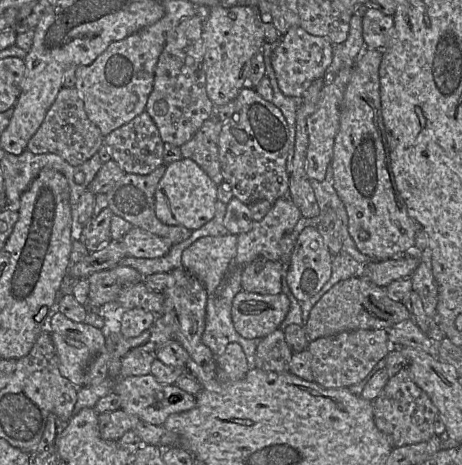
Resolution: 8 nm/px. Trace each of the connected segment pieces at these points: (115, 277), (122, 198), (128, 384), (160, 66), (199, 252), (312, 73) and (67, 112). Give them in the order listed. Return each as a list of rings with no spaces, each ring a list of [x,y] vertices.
[[[120,264],[95,272],[87,277],[89,282],[87,305],[101,307],[105,303],[116,302],[124,288],[144,281],[144,278],[136,269]]]
[[[164,163],[147,175],[124,173],[106,195],[108,199],[108,207],[114,215],[122,217],[135,227],[139,227],[159,237],[166,238],[170,240],[172,244],[177,244],[189,238],[191,230],[184,226],[164,224],[157,218],[155,213],[155,191],[165,170],[166,164]]]
[[[111,358],[108,368],[108,377],[115,379],[113,392],[120,398],[120,408],[128,414],[138,417],[141,421],[153,425],[163,425],[171,414],[188,411],[196,404],[195,395],[183,391],[174,384],[159,383],[152,374],[120,378],[120,369],[121,359]]]
[[[195,14],[183,19],[169,34],[155,67],[153,89],[145,107],[145,112],[155,123],[162,141],[177,147],[188,142],[203,123],[215,114],[215,106],[208,98],[205,88],[202,25],[201,17]]]
[[[237,235],[201,237],[183,251],[182,267],[195,275],[210,295],[226,276],[236,253]]]
[[[298,25],[291,27],[279,38],[271,55],[271,65],[281,92],[285,96],[300,100],[311,83],[326,74],[332,58],[331,42],[324,37],[309,34]]]
[[[62,87],[41,126],[28,141],[26,150],[34,154],[57,154],[70,165],[79,166],[98,153],[103,144],[104,136],[88,118],[77,90]]]

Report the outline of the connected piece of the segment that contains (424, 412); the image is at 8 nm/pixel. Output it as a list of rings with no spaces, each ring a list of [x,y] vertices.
[[[408,367],[389,378],[378,397],[373,400],[373,411],[376,426],[389,437],[393,448],[427,441],[436,434],[434,420],[438,408],[412,379]]]

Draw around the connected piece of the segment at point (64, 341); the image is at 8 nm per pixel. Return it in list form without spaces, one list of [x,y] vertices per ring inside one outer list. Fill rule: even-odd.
[[[59,311],[51,318],[50,335],[58,355],[60,374],[76,387],[83,387],[89,362],[104,348],[105,337],[102,331],[85,322],[74,322]]]

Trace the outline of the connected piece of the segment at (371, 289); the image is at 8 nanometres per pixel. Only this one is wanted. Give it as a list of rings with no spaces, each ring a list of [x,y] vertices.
[[[360,275],[337,282],[313,306],[305,323],[309,341],[358,329],[390,329],[411,319],[399,300],[391,298],[385,287],[377,286]]]

